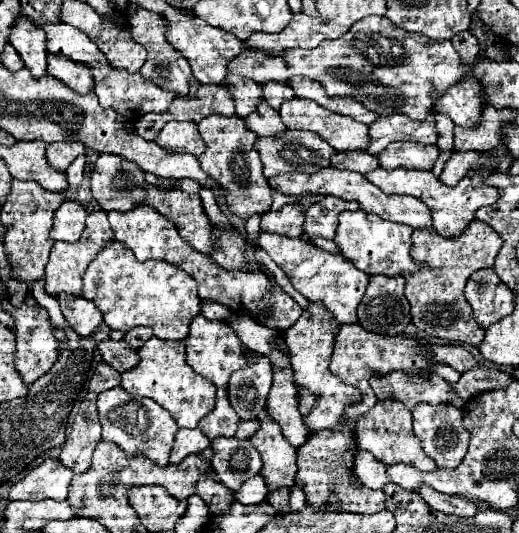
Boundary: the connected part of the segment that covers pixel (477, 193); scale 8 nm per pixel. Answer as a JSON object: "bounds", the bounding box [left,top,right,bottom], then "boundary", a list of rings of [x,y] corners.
{"bounds":[366,168,498,238],"boundary":[[[376,168],[374,172],[366,174],[366,178],[382,188],[384,192],[394,192],[394,194],[410,194],[416,196],[418,200],[422,200],[424,204],[428,204],[430,212],[432,212],[432,226],[434,230],[444,236],[444,238],[458,238],[468,224],[474,220],[474,214],[478,208],[482,206],[492,206],[498,200],[498,190],[484,184],[484,176],[490,176],[492,170],[482,168],[478,172],[472,172],[470,176],[464,176],[464,180],[460,180],[456,186],[444,186],[432,172],[420,172],[420,170],[384,170],[384,168]]]}

